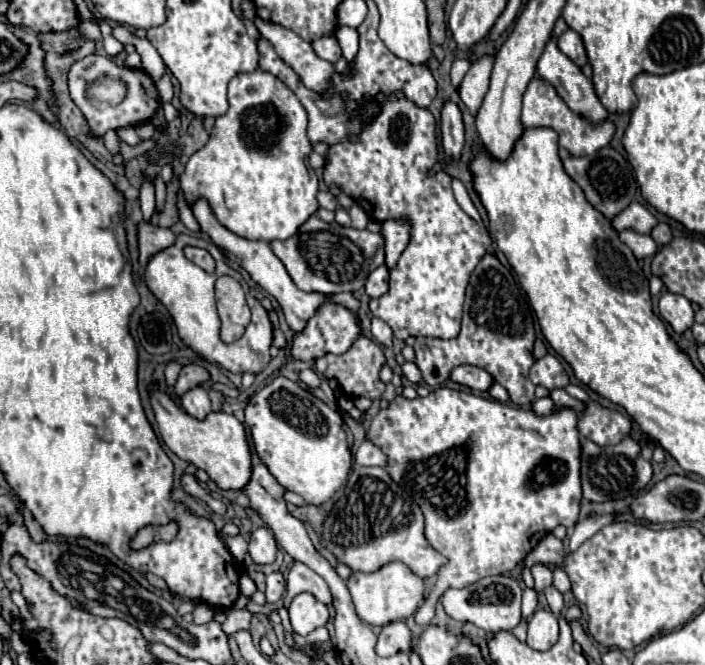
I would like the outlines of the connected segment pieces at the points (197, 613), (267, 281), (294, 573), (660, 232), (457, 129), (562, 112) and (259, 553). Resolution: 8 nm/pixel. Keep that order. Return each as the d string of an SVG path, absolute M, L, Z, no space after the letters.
M199 603L196 605L192 612L193 622L197 625L207 623L213 619L214 609L205 603Z
M198 197L194 201L192 213L194 213L196 221L200 223L202 233L206 233L212 239L212 243L218 245L222 249L222 253L230 261L242 265L248 271L248 275L252 277L252 281L256 281L264 291L268 291L280 303L280 307L284 311L284 317L288 321L288 325L292 327L292 331L300 331L304 327L304 323L314 315L314 311L318 309L318 305L322 305L322 301L334 301L334 303L346 305L348 309L358 311L358 301L352 297L352 293L338 293L338 295L330 295L328 297L328 295L322 295L322 293L306 293L306 291L298 289L294 285L294 281L290 279L290 275L286 273L282 261L272 253L272 249L270 249L270 245L266 241L248 241L248 239L238 237L232 231L228 231L224 225L218 223L218 219L214 217L214 213L212 213L212 209L210 209L210 205L208 205L208 201L204 197Z
M294 561L294 565L288 571L286 583L288 583L286 597L296 597L300 593L312 593L318 601L322 601L326 605L332 603L332 595L330 595L326 581L304 563Z
M658 223L658 225L652 229L650 237L652 237L658 245L664 245L666 241L672 239L672 231L670 231L670 227L668 227L666 223Z
M446 101L440 113L440 133L442 133L442 147L444 153L452 159L458 161L464 149L464 121L462 121L462 111L454 101Z
M540 77L532 79L526 93L524 93L524 105L522 105L520 119L522 119L522 125L526 129L530 129L530 127L550 127L550 129L554 129L560 135L558 145L568 149L570 155L574 155L574 157L584 157L584 155L596 153L598 149L606 147L610 143L612 135L614 135L614 125L610 121L604 121L602 125L592 125L584 117L572 113L566 107L566 103L560 99L556 89L548 81L542 81Z
M256 529L252 531L248 553L254 559L254 563L272 563L278 553L278 545L274 535L268 529Z

